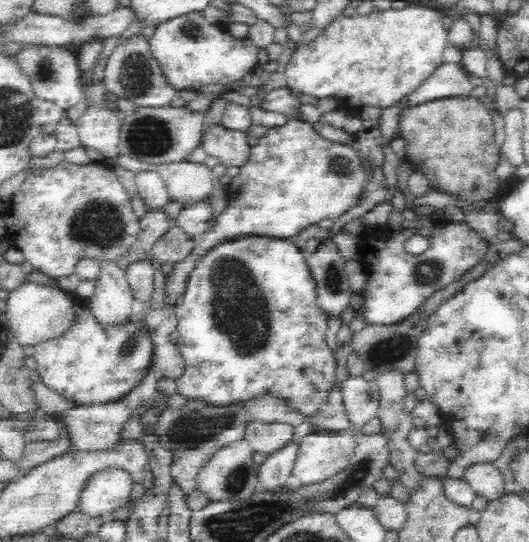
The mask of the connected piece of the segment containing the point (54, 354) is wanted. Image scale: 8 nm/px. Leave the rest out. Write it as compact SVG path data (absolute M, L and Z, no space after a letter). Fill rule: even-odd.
M85 298L76 301L73 311L62 333L33 346L41 383L58 394L62 402L74 407L123 401L151 375L155 329L145 317L135 317L133 313L122 321L103 323Z

